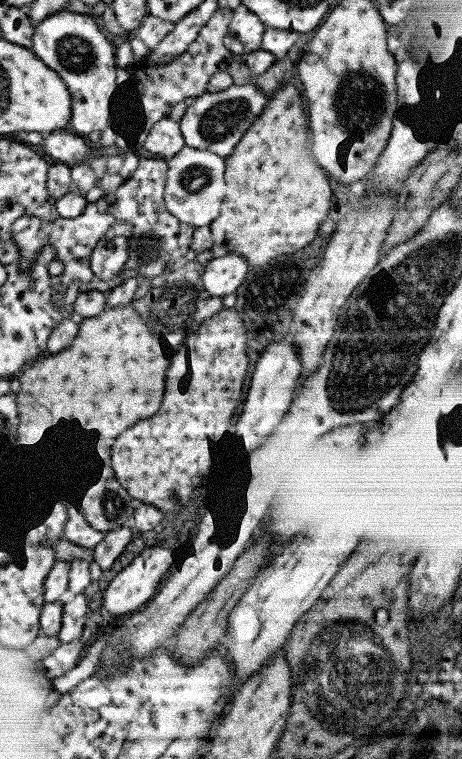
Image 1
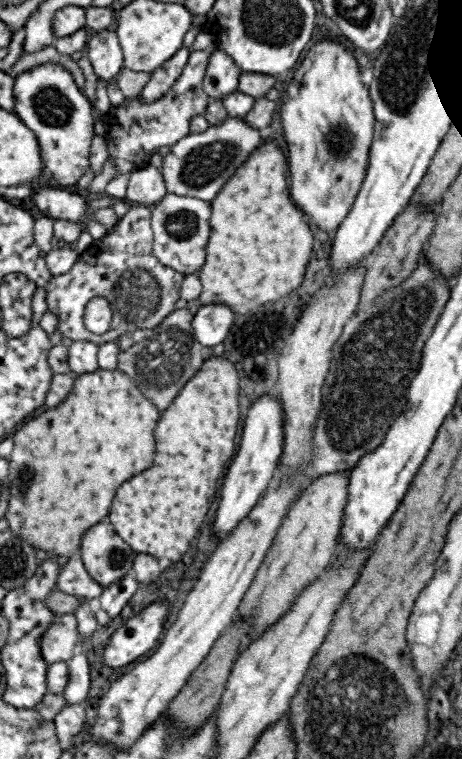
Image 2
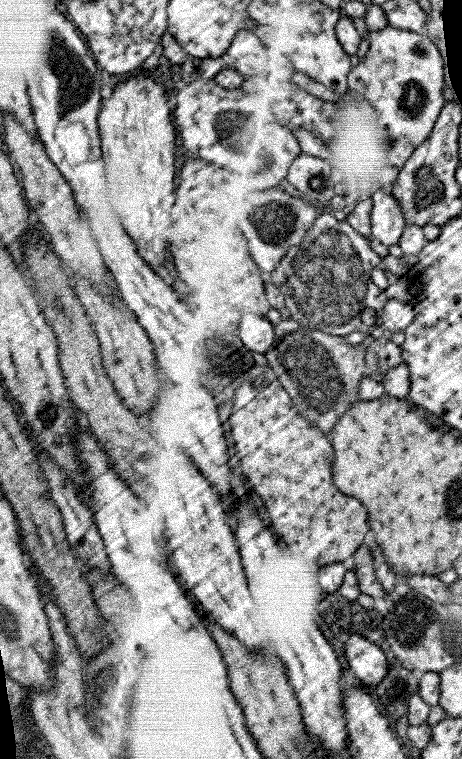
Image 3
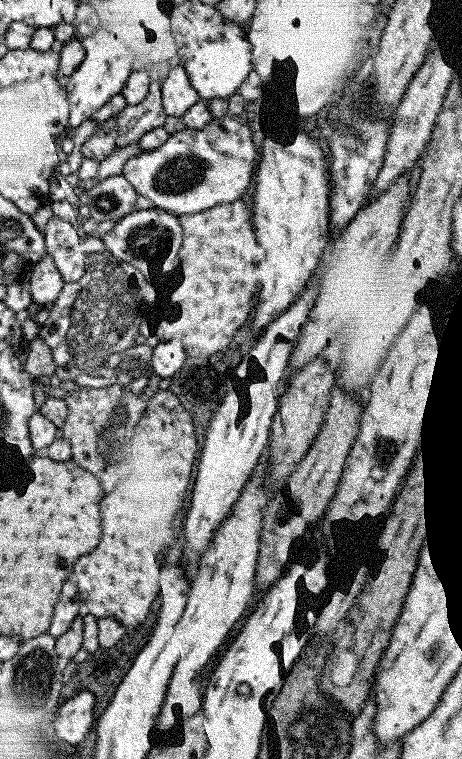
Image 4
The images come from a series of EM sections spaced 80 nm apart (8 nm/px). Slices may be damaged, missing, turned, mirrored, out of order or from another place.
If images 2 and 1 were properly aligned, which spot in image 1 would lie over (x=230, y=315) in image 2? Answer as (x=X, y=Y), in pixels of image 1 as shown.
(x=242, y=270)

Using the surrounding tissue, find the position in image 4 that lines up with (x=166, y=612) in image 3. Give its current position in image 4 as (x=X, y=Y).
(x=264, y=633)

